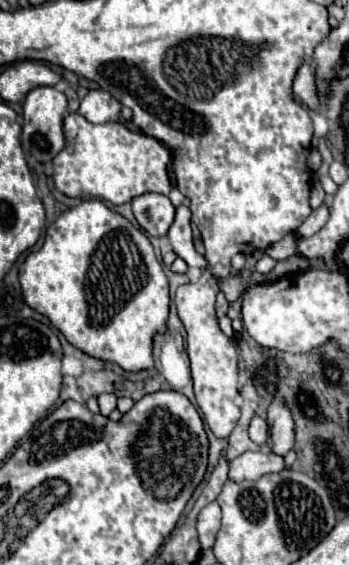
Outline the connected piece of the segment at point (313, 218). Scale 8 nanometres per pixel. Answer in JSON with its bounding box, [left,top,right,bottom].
[297,205,329,237]

